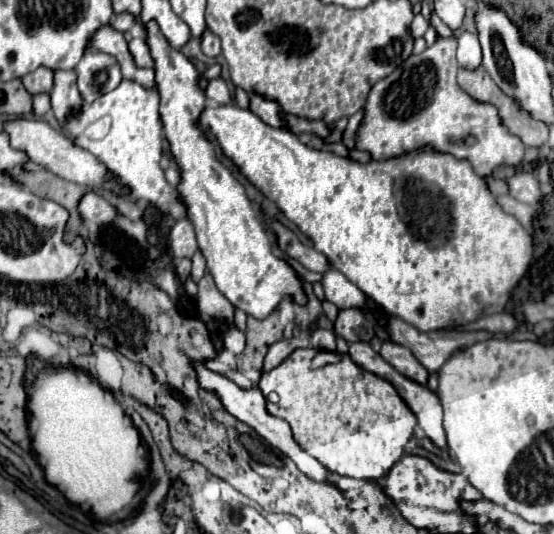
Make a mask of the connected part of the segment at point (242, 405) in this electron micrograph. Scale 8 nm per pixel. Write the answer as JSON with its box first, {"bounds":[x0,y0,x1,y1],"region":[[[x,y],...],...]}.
{"bounds":[195,364,331,484],"region":[[[195,364],[195,370],[197,370],[199,384],[201,384],[205,390],[215,392],[215,394],[219,396],[219,400],[223,402],[223,406],[225,406],[227,412],[231,412],[237,420],[249,424],[249,426],[251,426],[261,438],[265,438],[273,448],[281,450],[287,458],[291,458],[291,460],[295,462],[295,466],[297,466],[307,478],[311,478],[311,480],[315,480],[315,482],[325,482],[325,484],[331,482],[329,470],[327,470],[325,466],[321,466],[321,464],[319,464],[313,456],[309,456],[305,450],[301,450],[301,446],[293,440],[293,434],[291,434],[289,424],[285,424],[285,420],[281,420],[281,418],[277,418],[277,416],[271,416],[271,414],[267,412],[267,408],[265,408],[265,396],[261,394],[259,388],[241,390],[241,388],[239,388],[237,384],[233,384],[229,378],[225,378],[225,376],[221,376],[221,374],[215,374],[215,372],[207,370],[203,364]]]}

